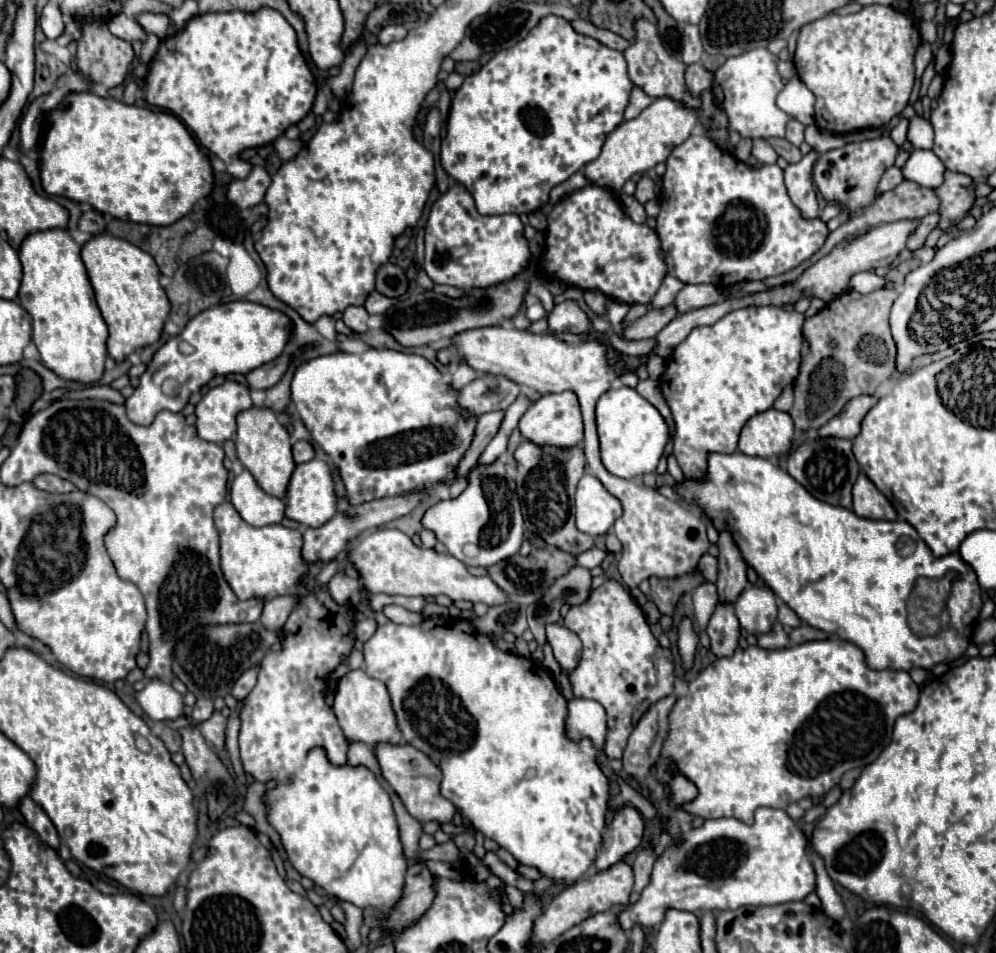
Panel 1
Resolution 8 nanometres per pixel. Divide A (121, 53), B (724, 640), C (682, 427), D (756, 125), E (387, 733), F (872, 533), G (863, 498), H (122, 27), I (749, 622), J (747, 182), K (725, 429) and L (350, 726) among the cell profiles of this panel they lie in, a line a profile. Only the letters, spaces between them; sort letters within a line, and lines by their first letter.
A
B
C K
D
E L
F
G
H
I
J

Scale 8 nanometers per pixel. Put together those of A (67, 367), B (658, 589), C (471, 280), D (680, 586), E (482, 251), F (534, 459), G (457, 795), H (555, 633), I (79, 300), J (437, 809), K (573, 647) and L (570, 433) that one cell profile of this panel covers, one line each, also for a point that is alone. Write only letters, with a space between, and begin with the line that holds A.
A I
B D
C E
F
G
H K
J
L

